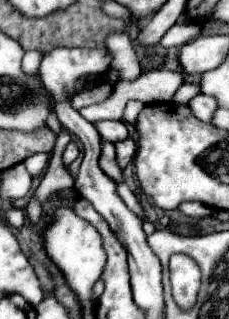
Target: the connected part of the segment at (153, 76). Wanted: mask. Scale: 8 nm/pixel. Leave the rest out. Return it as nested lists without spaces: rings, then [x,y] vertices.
[[[147,70],[135,80],[121,80],[113,84],[113,90],[107,100],[85,106],[79,114],[89,122],[99,120],[121,120],[121,112],[125,110],[127,100],[135,98],[143,104],[153,102],[171,102],[175,90],[183,84],[181,72],[169,70]]]

